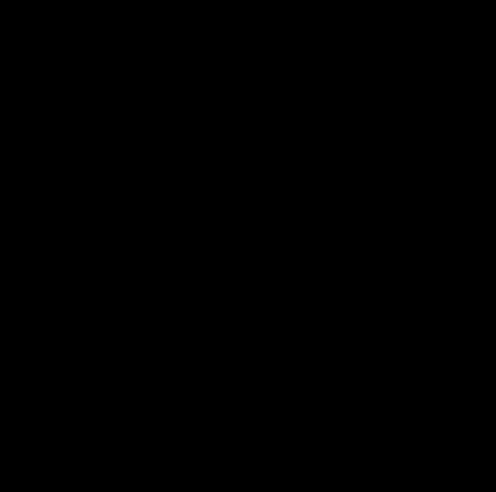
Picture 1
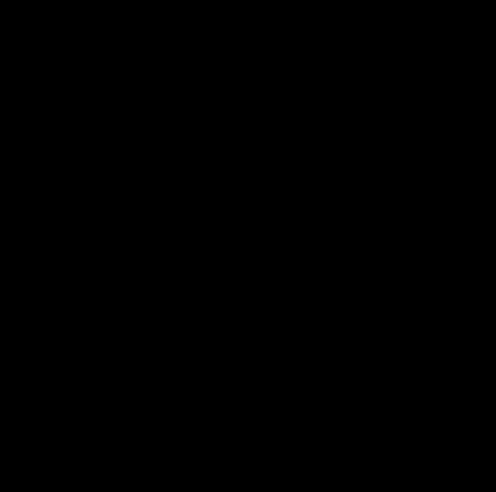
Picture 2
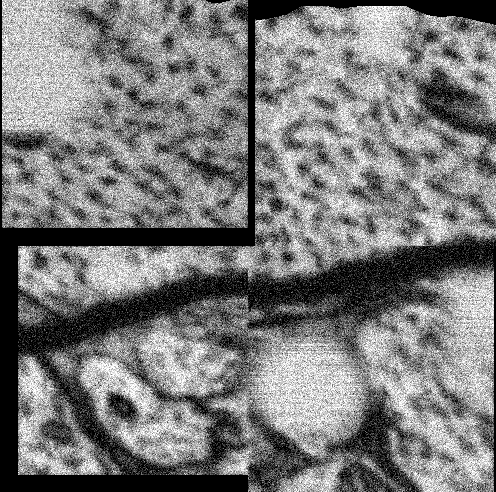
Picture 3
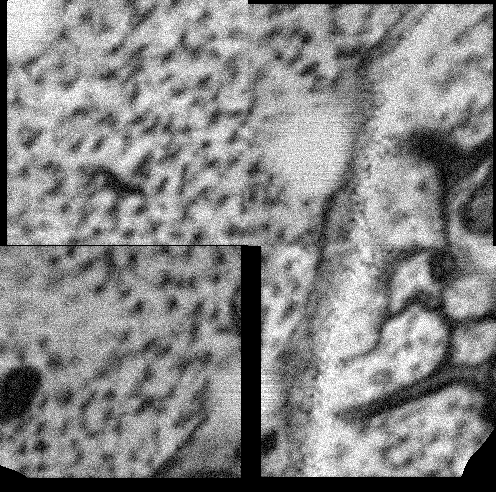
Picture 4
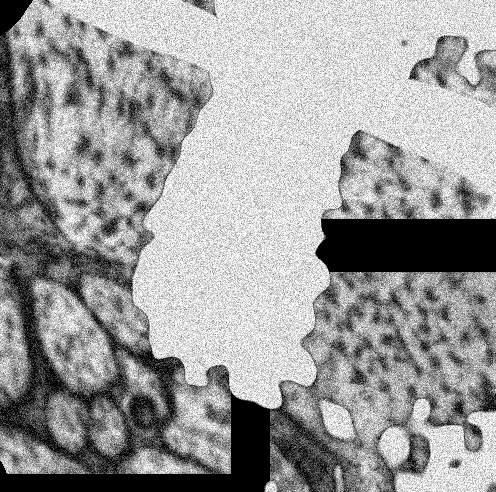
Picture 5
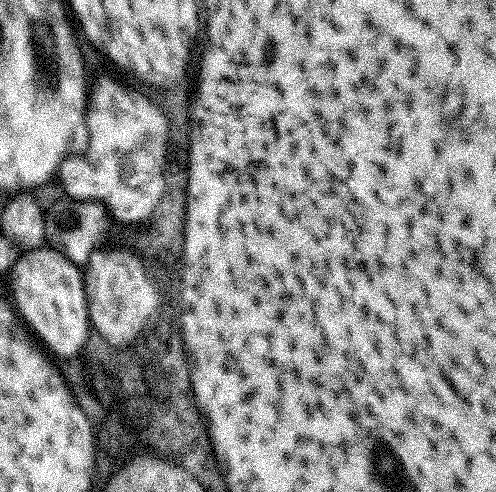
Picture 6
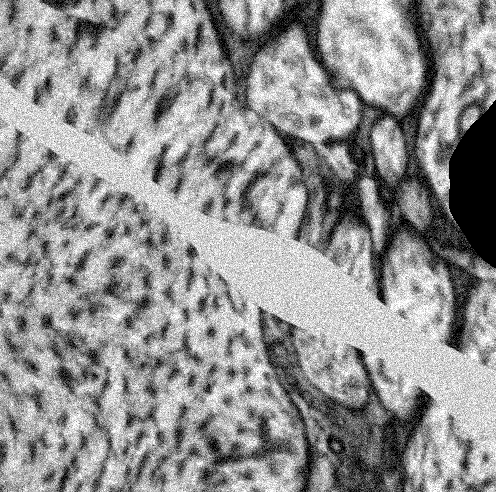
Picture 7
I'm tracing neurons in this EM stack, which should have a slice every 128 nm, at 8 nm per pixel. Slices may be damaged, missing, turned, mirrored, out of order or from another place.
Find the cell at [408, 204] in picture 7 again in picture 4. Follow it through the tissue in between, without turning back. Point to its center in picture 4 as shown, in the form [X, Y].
[473, 343]

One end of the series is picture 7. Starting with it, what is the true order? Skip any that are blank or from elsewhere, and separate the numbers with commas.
7, 6, 5, 4, 3

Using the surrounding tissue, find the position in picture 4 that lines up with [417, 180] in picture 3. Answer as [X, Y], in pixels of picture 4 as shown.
[156, 52]

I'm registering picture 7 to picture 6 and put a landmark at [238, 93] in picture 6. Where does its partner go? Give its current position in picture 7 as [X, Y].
[208, 98]

